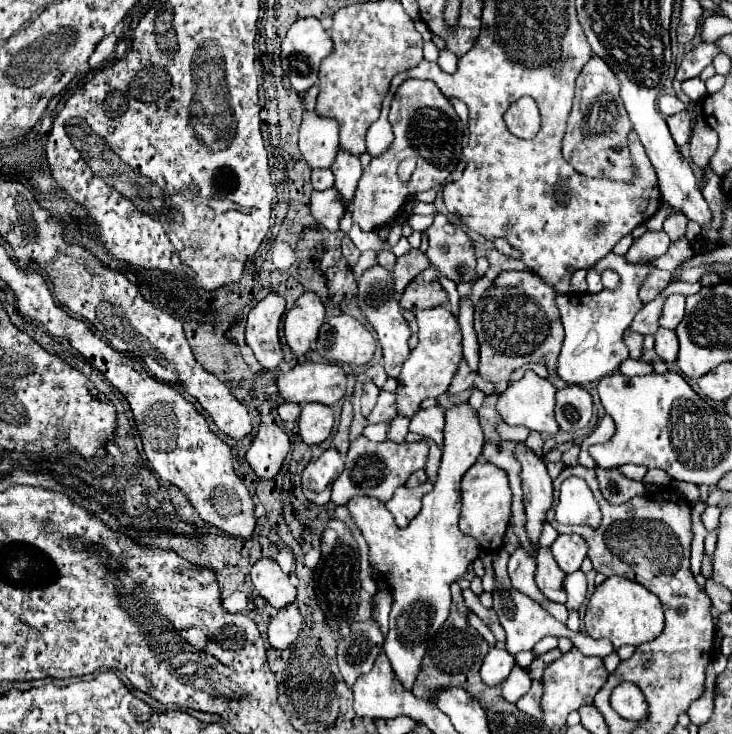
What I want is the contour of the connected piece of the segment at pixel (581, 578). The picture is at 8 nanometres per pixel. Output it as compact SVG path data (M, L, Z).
M575 571L571 575L567 575L565 579L565 591L567 591L567 607L569 609L579 609L579 605L585 599L587 593L587 577L583 571Z

